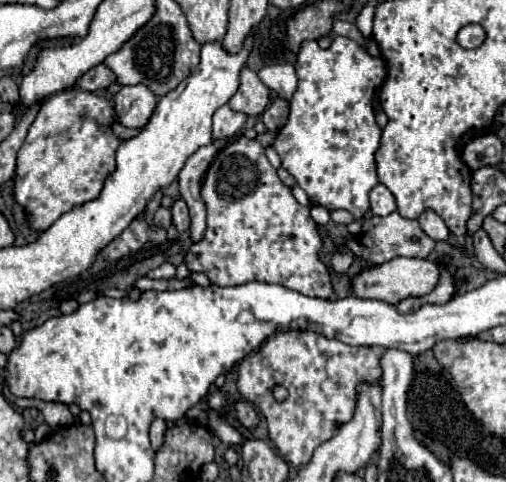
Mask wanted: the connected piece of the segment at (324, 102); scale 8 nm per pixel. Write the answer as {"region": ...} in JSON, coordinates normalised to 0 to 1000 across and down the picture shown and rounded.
{"region":[[[666,75],[646,104],[634,104],[623,83],[599,87],[587,116],[583,149],[591,174],[575,203],[575,232],[567,257],[551,270],[540,307],[555,328],[555,344],[607,398],[615,423],[630,423],[650,440],[678,432],[694,440],[702,456],[709,456],[725,444],[729,398],[745,382],[741,315],[753,290],[753,266],[741,257],[737,195],[741,183],[761,170],[761,129],[757,120],[729,116],[706,87]]]}

